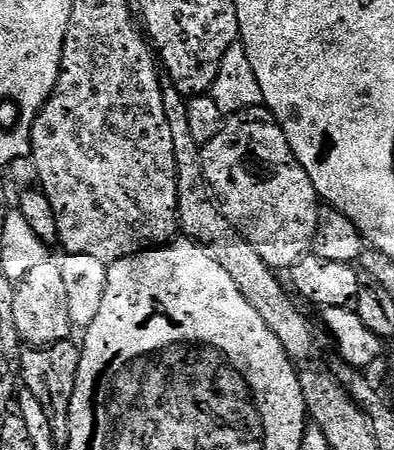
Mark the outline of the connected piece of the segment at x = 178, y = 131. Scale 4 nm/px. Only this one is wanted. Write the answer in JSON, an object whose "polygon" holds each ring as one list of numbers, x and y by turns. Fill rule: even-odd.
{"polygon":[[170,84,164,85,163,99,169,128,173,131,173,148,179,177,179,228,182,237,205,247,213,256,213,260,217,260,217,264,221,264,221,268,225,268,225,272,233,276,233,284,237,284,241,296,245,296,250,306,261,315,261,320,269,324,269,332,273,332,277,340,281,340,285,352,292,360,309,357,315,346,315,330,311,327,310,320,295,307,296,299,284,283,284,287,279,283,280,275,267,266,265,260,257,256,257,248,253,248,253,244,246,242,237,232,237,228,233,228,233,224,224,216,219,209,219,203,212,195,211,187,203,175,201,147,195,143,189,129,187,99]]}

